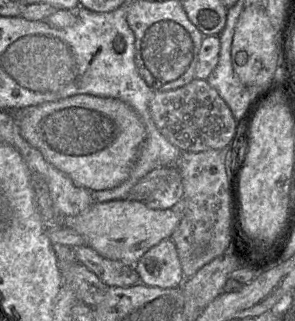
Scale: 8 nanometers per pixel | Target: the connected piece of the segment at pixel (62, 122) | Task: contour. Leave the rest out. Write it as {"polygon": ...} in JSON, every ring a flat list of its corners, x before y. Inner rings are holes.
{"polygon":[[81,94,18,110,23,110,21,119,17,121,23,138,40,151,46,161,89,191,111,189,125,181,146,137,145,126,137,113,114,98]]}

